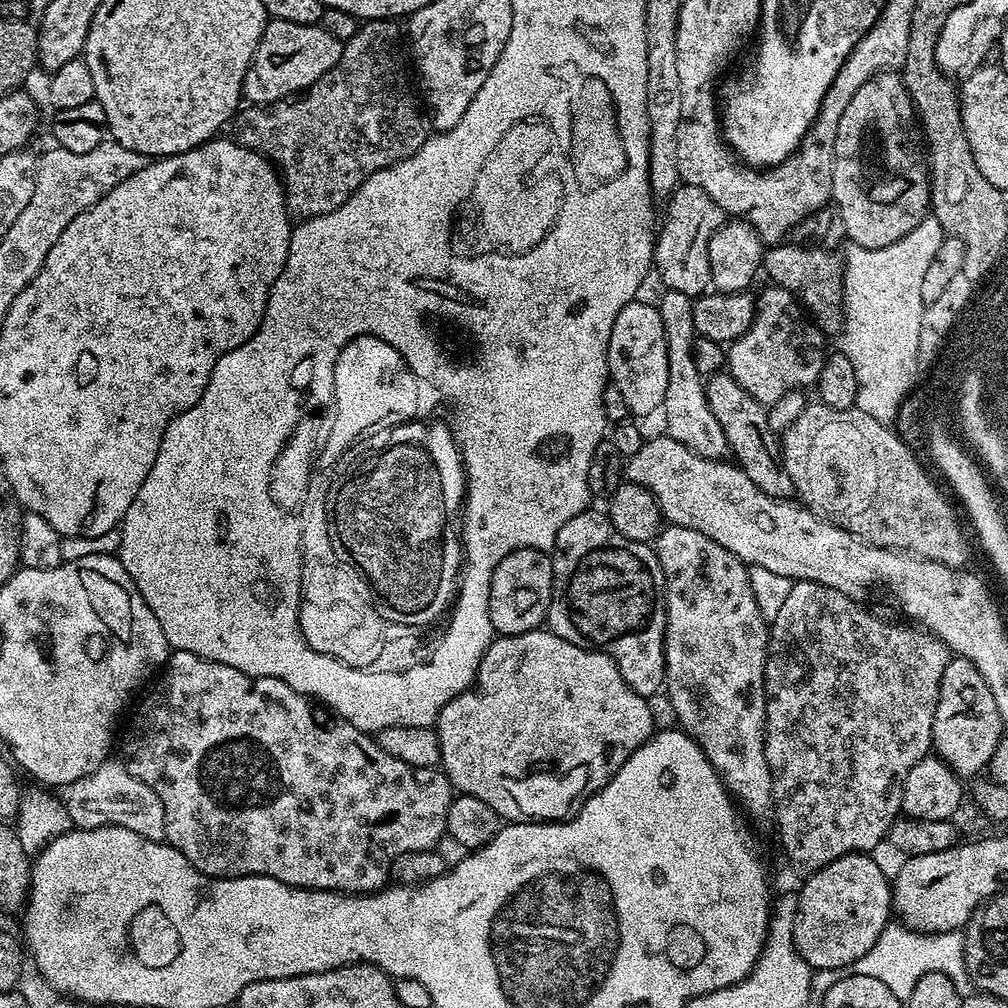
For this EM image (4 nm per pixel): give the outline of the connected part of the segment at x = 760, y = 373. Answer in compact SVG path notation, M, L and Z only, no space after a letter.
M768 286L761 296L755 297L756 313L754 322L746 334L733 340L726 352L726 368L732 377L745 388L759 404L771 406L778 402L788 391L799 389L800 384L815 385L818 374L822 374L822 366L826 355L826 337L810 319L799 300L790 290L779 286Z

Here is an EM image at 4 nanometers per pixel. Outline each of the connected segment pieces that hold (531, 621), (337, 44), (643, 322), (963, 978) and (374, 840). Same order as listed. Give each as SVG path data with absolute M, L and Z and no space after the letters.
M519 548L506 554L506 558L502 558L502 562L498 562L498 566L494 570L494 578L490 582L490 622L493 633L513 636L537 631L545 623L551 597L552 557L548 552L539 552L536 548Z
M269 19L258 42L258 50L246 70L243 99L249 105L273 104L296 92L305 92L326 74L326 70L336 65L338 58L342 58L343 49L342 41L334 38L334 34L326 34L319 24Z
M637 298L614 318L608 347L608 374L610 382L618 386L622 399L633 417L664 406L666 378L670 378L666 358L666 330L662 330L662 314L655 303L647 304Z
M890 922L878 934L878 942L866 950L858 962L850 965L853 976L878 978L896 995L901 1002L907 1001L908 995L918 986L918 978L931 972L941 972L952 979L957 986L969 983L968 971L964 965L964 934L955 932L917 932L903 922Z
M173 651L155 684L156 689L141 702L124 736L124 745L120 748L124 756L120 756L126 771L134 778L146 782L146 786L150 786L150 790L162 798L166 814L164 840L177 848L203 876L269 876L295 888L317 888L320 892L378 892L389 883L388 875L391 872L393 875L394 865L401 856L435 849L436 843L445 839L446 814L454 799L454 789L443 771L406 766L406 762L390 758L390 754L386 754L386 750L382 750L382 746L369 733L361 732L350 722L341 720L327 707L313 706L309 697L286 686L286 682L278 678L247 676L242 670L234 670L234 666L207 660L198 654Z

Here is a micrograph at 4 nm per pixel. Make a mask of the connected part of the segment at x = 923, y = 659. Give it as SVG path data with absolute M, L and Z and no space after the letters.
M813 580L795 581L782 602L782 610L770 621L768 638L768 661L764 667L764 753L772 775L772 803L774 821L780 827L780 844L784 847L784 856L803 874L822 870L830 862L842 858L851 852L871 853L885 843L888 829L901 815L902 786L906 774L932 748L932 727L934 710L938 706L938 690L942 682L942 670L946 670L950 659L948 648L931 632L920 626L891 624L888 620L879 620L872 612L860 605L859 599L842 594L830 586L822 586Z

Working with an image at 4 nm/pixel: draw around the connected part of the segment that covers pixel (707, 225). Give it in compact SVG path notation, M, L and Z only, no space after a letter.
M681 183L667 197L668 209L662 212L662 223L654 236L654 272L660 275L663 287L669 292L681 292L699 298L709 291L710 238L725 223L726 214L698 186Z

